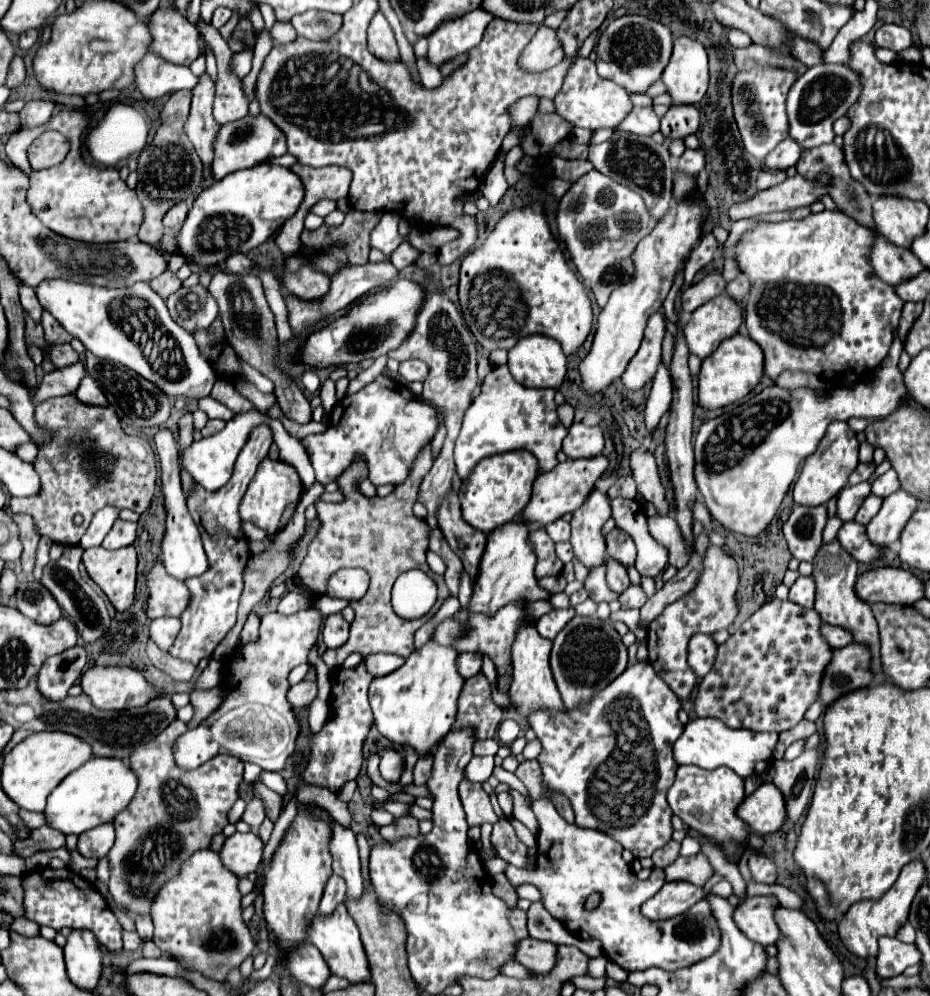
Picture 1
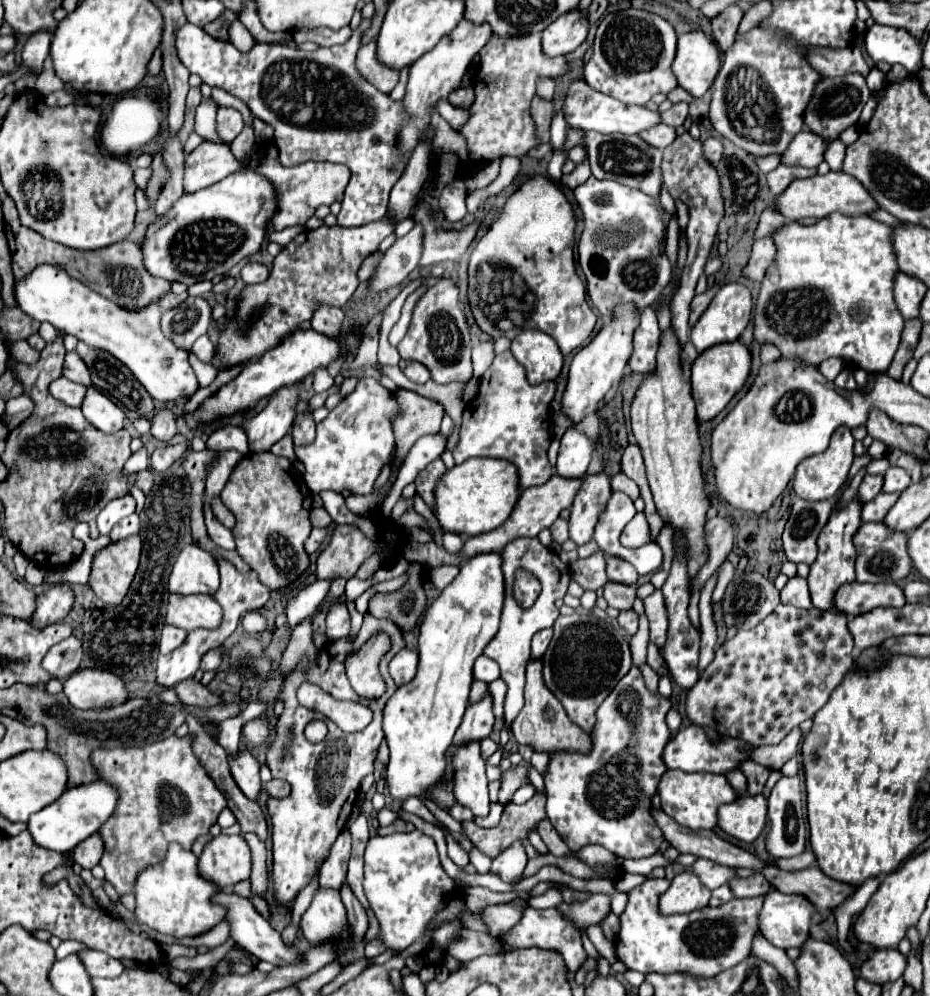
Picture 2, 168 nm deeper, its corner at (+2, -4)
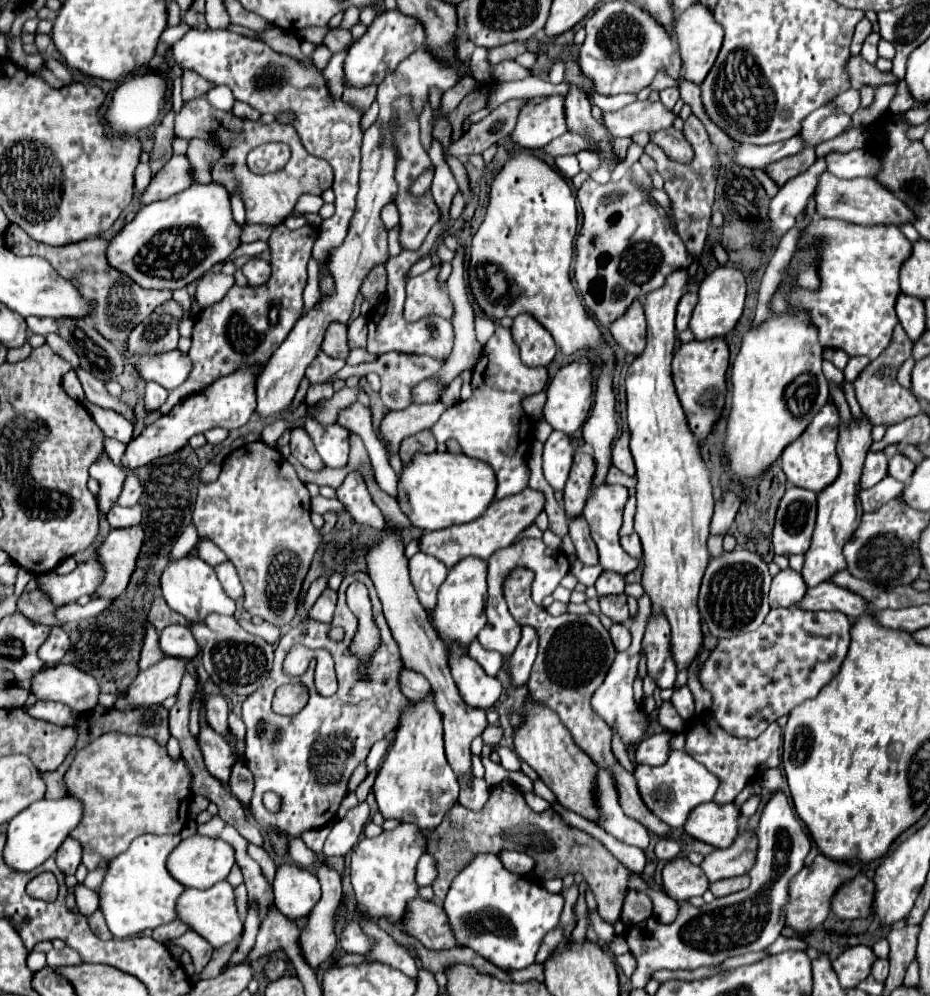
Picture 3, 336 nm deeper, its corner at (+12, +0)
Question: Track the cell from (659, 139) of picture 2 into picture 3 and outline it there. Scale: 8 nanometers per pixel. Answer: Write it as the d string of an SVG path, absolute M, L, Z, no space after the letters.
M668 128L668 130L660 130L660 132L652 132L650 140L656 142L658 146L662 146L662 150L676 162L692 162L692 146L690 142L684 138L684 132L676 130L676 128Z

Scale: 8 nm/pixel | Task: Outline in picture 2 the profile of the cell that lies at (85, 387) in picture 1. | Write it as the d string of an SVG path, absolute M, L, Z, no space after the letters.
M88 388L84 402L82 402L82 412L84 416L102 432L112 434L122 428L124 422L124 412L104 394L100 394L96 388Z

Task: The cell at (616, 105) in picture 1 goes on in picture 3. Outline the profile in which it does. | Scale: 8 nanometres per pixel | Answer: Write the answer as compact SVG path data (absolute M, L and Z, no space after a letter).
M632 102L616 112L604 114L606 126L614 136L632 136L636 132L656 132L666 130L674 124L676 114L658 102Z

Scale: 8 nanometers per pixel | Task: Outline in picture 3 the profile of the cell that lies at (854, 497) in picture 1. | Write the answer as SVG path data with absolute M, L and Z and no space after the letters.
M870 452L866 456L866 464L864 464L860 486L862 488L872 488L886 474L888 474L888 458L884 458L884 452Z

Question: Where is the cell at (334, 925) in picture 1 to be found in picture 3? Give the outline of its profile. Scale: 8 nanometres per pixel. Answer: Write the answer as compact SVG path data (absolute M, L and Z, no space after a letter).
M288 860L278 866L272 886L276 908L288 918L308 916L320 900L320 882L312 870Z

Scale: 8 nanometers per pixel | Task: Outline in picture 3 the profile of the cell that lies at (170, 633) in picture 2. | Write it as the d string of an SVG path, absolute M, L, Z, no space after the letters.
M168 626L160 632L160 648L168 656L194 658L200 652L200 646L188 626Z

